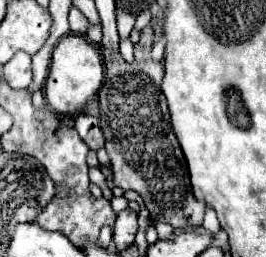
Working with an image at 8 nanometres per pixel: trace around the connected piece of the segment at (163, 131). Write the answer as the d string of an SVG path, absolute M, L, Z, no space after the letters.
M145 26L141 30L141 40L135 44L135 58L131 64L125 62L119 52L115 54L109 48L101 46L105 62L105 80L97 92L97 100L99 100L99 122L105 136L105 150L109 154L113 170L113 184L123 190L135 190L143 198L153 222L169 222L177 230L199 228L203 224L205 204L197 202L191 192L187 162L173 134L167 100L165 94L161 92L163 66L151 58L151 46L153 46L153 26Z

